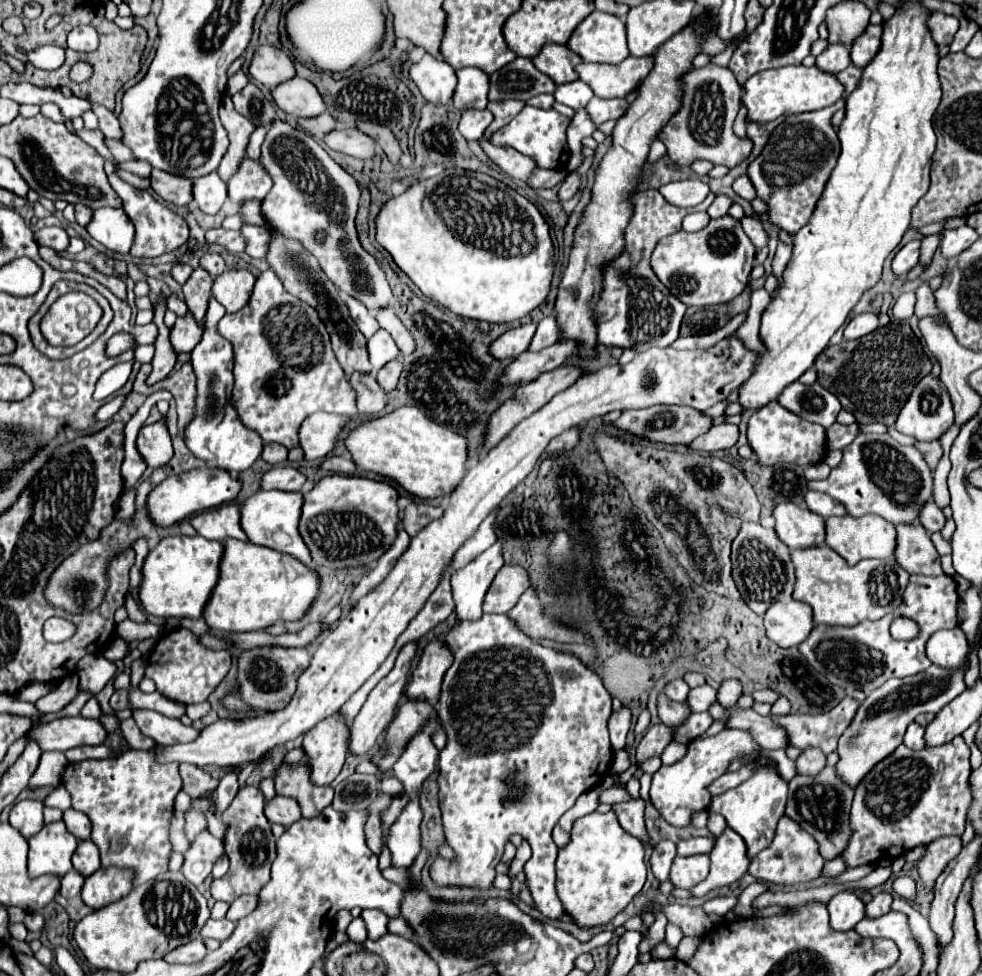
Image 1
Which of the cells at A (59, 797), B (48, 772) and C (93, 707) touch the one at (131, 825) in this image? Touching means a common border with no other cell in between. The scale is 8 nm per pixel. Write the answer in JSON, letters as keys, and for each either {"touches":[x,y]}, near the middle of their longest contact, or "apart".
{"A":{"touches":[68,794]},"B":{"touches":[62,773]},"C":"apart"}

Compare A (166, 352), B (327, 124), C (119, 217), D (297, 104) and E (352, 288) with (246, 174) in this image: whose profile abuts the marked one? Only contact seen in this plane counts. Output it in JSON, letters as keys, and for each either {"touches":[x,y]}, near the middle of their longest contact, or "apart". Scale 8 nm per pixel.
{"A":"apart","B":"apart","C":"apart","D":"apart","E":{"touches":[270,178]}}

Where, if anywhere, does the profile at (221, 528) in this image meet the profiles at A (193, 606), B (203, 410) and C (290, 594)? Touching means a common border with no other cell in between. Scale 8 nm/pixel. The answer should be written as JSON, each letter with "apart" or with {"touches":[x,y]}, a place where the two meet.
{"A":{"touches":[209,539]},"B":"apart","C":{"touches":[235,538]}}

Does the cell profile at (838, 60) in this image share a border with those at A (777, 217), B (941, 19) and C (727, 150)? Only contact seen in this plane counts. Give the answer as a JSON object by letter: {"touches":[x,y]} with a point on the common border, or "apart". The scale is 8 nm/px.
{"A":{"touches":[844,69]},"B":"apart","C":"apart"}

